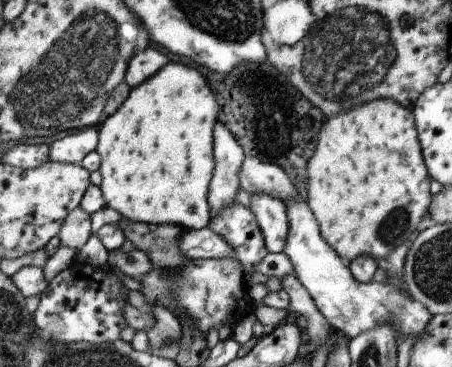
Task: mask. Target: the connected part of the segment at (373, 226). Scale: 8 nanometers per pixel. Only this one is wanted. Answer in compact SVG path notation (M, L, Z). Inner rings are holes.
M392 98L372 100L332 118L328 130L320 134L316 156L308 160L307 175L307 201L315 212L323 237L349 262L364 255L378 261L387 259L417 235L416 226L429 210L430 180L418 148L412 110Z

